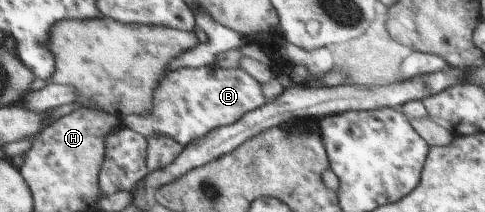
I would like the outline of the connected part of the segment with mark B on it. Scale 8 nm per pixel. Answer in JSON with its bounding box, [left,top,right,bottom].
[121,64,265,146]

